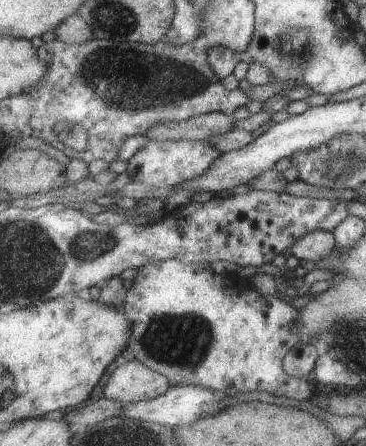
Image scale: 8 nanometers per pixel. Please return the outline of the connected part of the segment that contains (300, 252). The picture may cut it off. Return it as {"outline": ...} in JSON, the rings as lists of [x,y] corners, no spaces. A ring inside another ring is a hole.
{"outline":[[[313,230],[297,238],[290,245],[290,254],[297,258],[300,264],[312,267],[333,249],[335,240],[332,232]]]}

